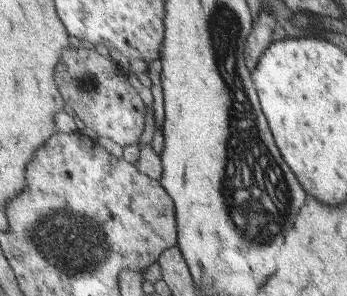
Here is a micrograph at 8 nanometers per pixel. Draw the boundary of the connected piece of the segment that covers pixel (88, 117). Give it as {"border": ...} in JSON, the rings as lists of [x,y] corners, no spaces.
{"border":[[[67,47],[67,58],[59,61],[58,69],[54,70],[54,82],[57,84],[63,102],[71,108],[71,112],[83,122],[84,126],[93,130],[95,137],[107,138],[124,147],[135,145],[143,132],[143,102],[131,84],[125,80],[125,73],[112,60],[99,56],[94,48]]]}

